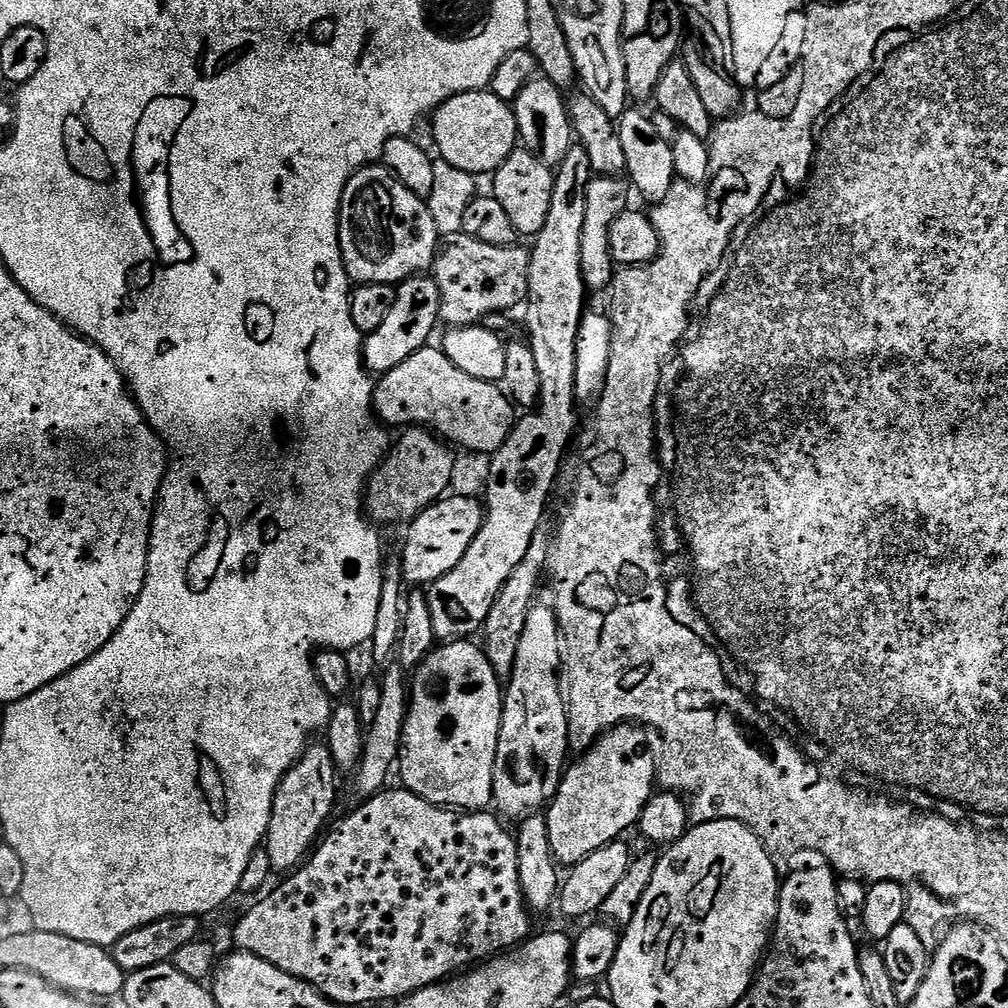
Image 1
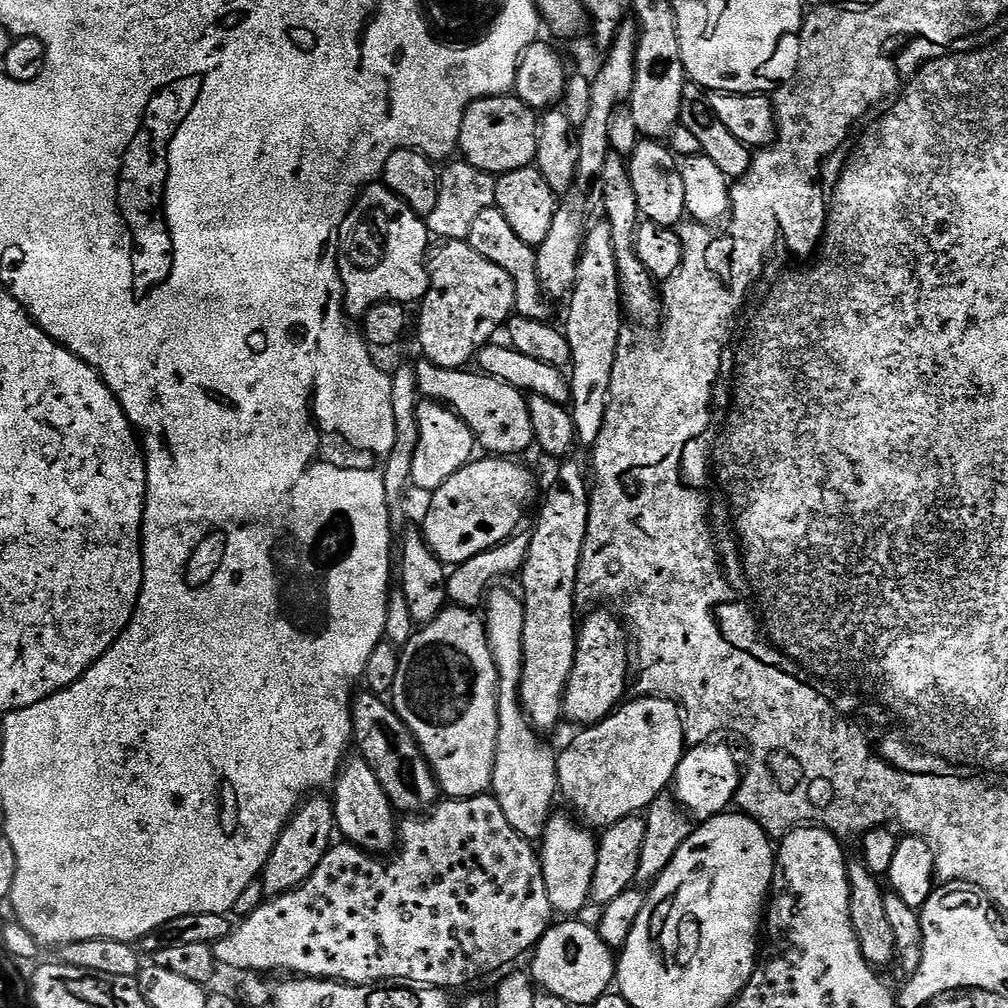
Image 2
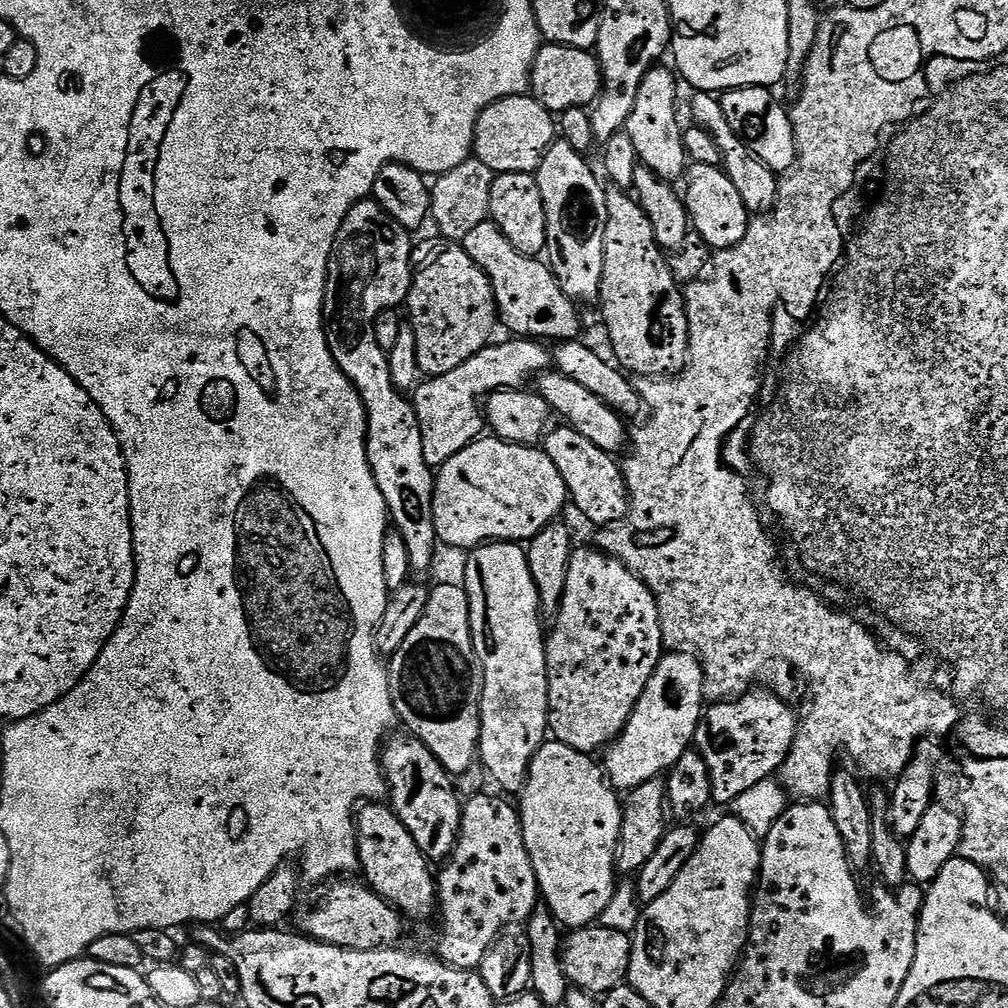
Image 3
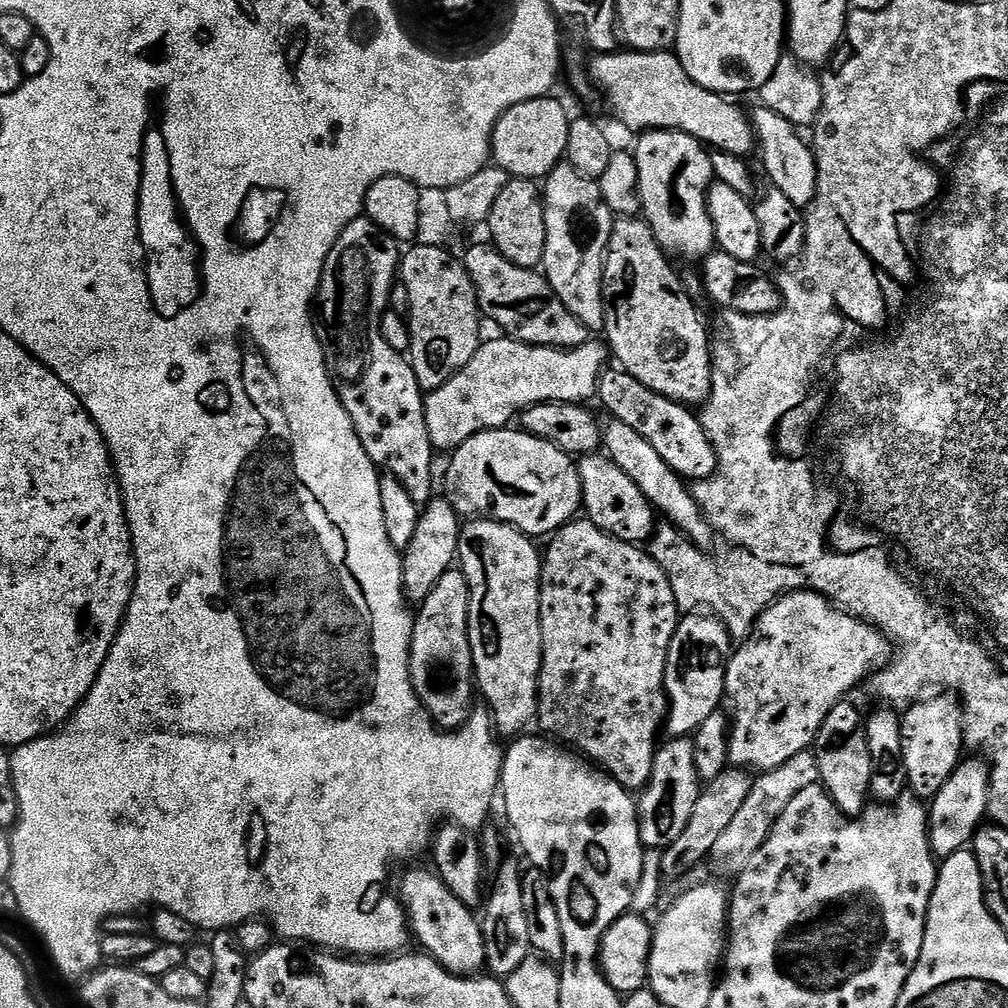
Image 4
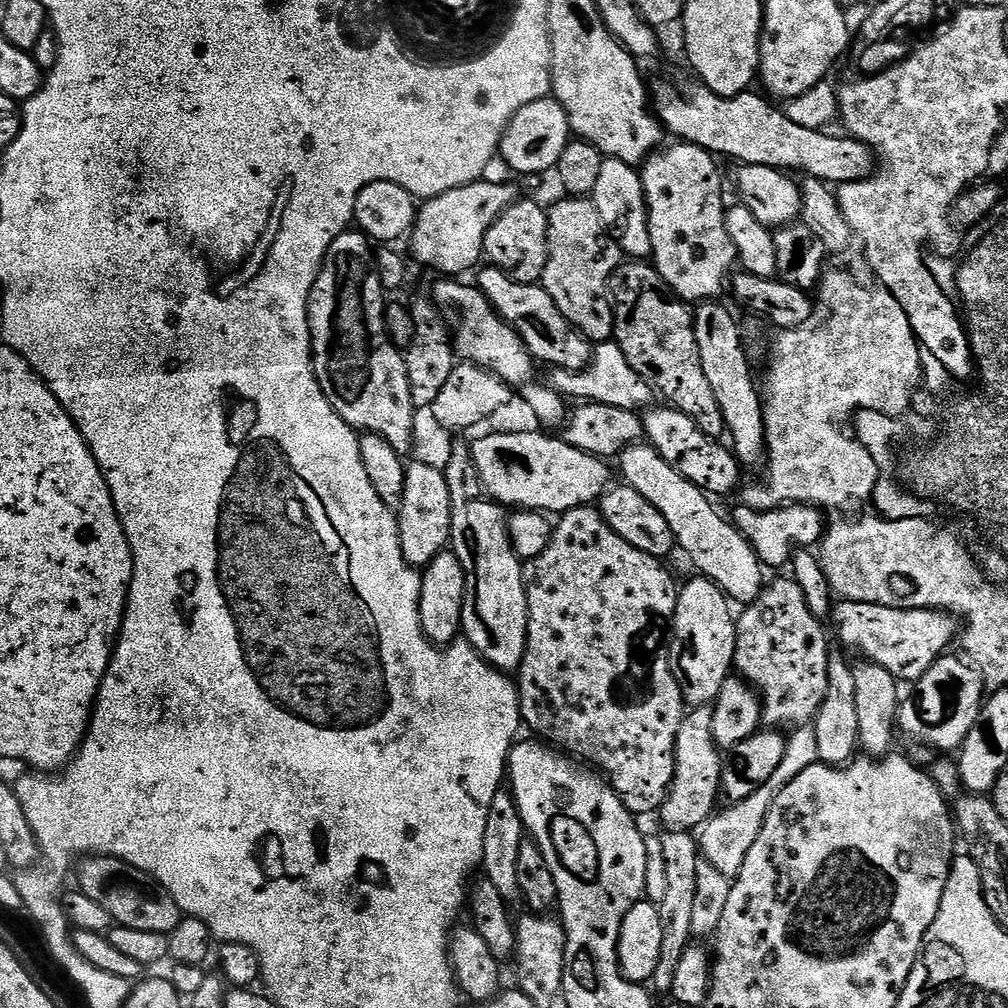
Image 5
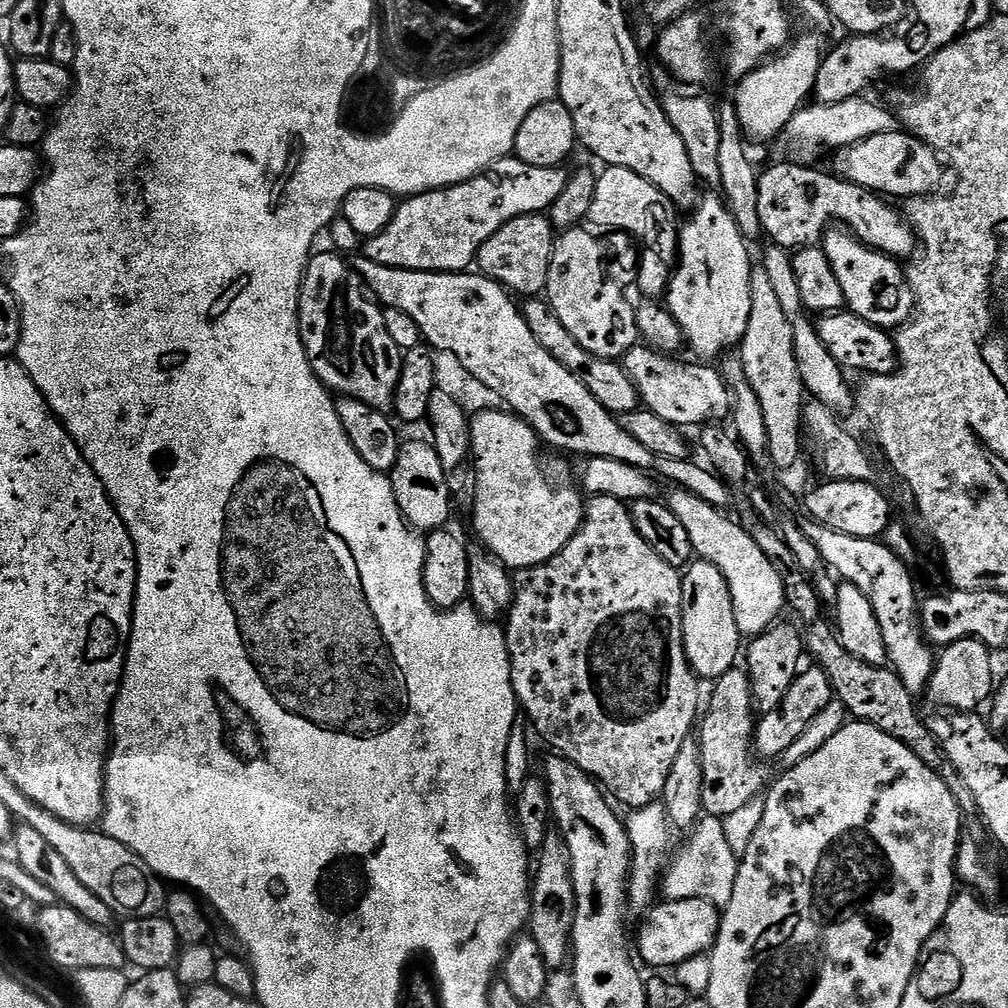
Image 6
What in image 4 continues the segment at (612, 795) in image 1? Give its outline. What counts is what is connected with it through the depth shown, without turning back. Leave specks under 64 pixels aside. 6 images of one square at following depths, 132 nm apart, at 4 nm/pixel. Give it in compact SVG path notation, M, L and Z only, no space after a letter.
M688 614L676 625L664 675L664 693L668 695L666 732L669 737L691 737L698 726L721 707L725 699L724 670L730 655L728 644L728 628L715 615Z

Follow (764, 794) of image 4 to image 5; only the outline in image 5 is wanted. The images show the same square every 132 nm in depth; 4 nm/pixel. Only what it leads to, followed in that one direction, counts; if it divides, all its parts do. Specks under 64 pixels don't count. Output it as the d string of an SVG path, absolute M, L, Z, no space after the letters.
M807 724L797 727L789 735L787 741L786 754L783 755L781 765L771 775L769 782L760 787L750 798L725 807L724 812L723 810L719 811L701 829L700 845L705 861L729 878L735 878L740 873L746 856L751 847L754 846L754 842L758 840L758 834L761 833L768 810L777 793L784 789L798 774L802 774L802 771L819 763L820 755L818 754L818 736L815 725Z

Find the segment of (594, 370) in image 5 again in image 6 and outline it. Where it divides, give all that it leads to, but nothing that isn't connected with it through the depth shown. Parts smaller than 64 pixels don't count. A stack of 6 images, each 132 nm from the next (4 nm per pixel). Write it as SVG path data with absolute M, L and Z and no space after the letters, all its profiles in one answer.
M637 344L622 358L628 376L639 390L643 407L657 414L664 422L679 428L701 427L707 422L720 422L731 413L731 394L724 385L721 373L712 366L698 362L686 364L667 353L657 352L644 344Z

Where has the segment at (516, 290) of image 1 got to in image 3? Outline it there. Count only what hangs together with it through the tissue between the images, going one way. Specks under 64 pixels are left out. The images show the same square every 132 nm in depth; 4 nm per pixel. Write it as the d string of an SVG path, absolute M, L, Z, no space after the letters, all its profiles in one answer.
M441 243L430 249L424 256L424 265L415 269L406 301L406 316L417 335L418 366L428 378L450 374L466 358L474 358L474 354L488 347L492 331L498 328L496 291L488 275L459 243Z

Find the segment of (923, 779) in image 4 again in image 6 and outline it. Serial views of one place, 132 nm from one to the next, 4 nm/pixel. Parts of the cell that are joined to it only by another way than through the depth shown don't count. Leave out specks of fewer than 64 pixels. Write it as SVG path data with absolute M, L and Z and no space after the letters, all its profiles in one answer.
M975 637L947 645L937 659L936 668L924 691L924 698L938 712L977 711L982 702L989 701L996 684L990 655L992 652L988 645Z

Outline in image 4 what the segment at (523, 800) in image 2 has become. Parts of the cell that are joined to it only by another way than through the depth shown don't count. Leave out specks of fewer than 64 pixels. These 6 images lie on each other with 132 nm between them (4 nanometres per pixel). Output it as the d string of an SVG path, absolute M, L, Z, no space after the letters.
M472 518L460 529L460 550L458 564L464 573L466 582L470 586L470 618L468 619L468 637L472 651L472 667L476 670L476 687L479 695L484 695L487 711L492 717L495 731L501 737L516 738L525 731L528 723L535 721L540 707L540 671L542 670L542 622L540 621L540 565L541 553L536 552L533 537L520 532L512 524L503 524L500 520L487 518Z

